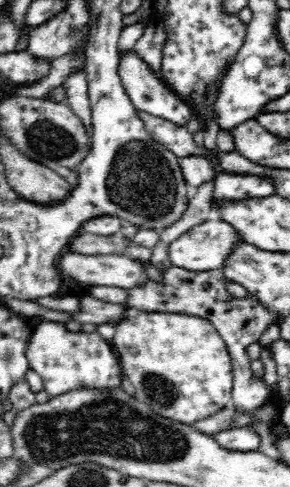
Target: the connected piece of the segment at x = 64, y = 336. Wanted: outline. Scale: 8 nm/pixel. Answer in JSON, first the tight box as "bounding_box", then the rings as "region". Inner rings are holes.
{"bounding_box":[26,321,123,397],"region":[[[41,321],[32,329],[26,356],[29,365],[41,377],[45,393],[55,397],[73,389],[120,389],[123,370],[111,342],[103,339],[98,331],[73,332],[64,324]]]}

